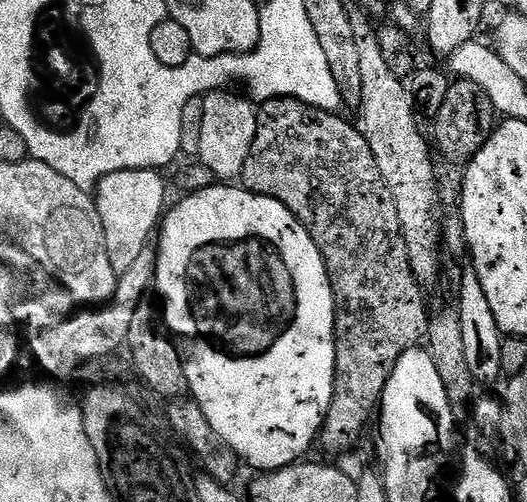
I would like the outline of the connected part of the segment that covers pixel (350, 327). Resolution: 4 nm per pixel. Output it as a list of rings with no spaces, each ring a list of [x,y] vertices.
[[[271,99],[267,103],[260,103],[257,107],[257,131],[256,139],[252,141],[251,155],[245,161],[241,174],[241,183],[246,190],[255,195],[273,197],[301,221],[301,225],[313,237],[317,249],[327,266],[327,275],[331,278],[331,288],[335,291],[335,392],[333,401],[329,405],[329,413],[323,421],[321,432],[321,447],[334,453],[347,453],[351,447],[363,435],[363,429],[367,421],[372,420],[373,414],[380,406],[383,398],[383,390],[393,373],[393,365],[411,347],[418,347],[424,342],[427,325],[429,322],[429,310],[423,304],[423,291],[418,279],[416,279],[413,269],[409,265],[409,253],[405,249],[405,237],[401,233],[401,217],[397,217],[397,205],[393,205],[393,193],[385,185],[385,177],[381,177],[381,169],[377,169],[377,161],[373,157],[373,149],[365,141],[365,137],[359,131],[354,122],[346,123],[342,119],[342,114],[333,111],[322,111],[308,103],[302,103],[300,99]]]

